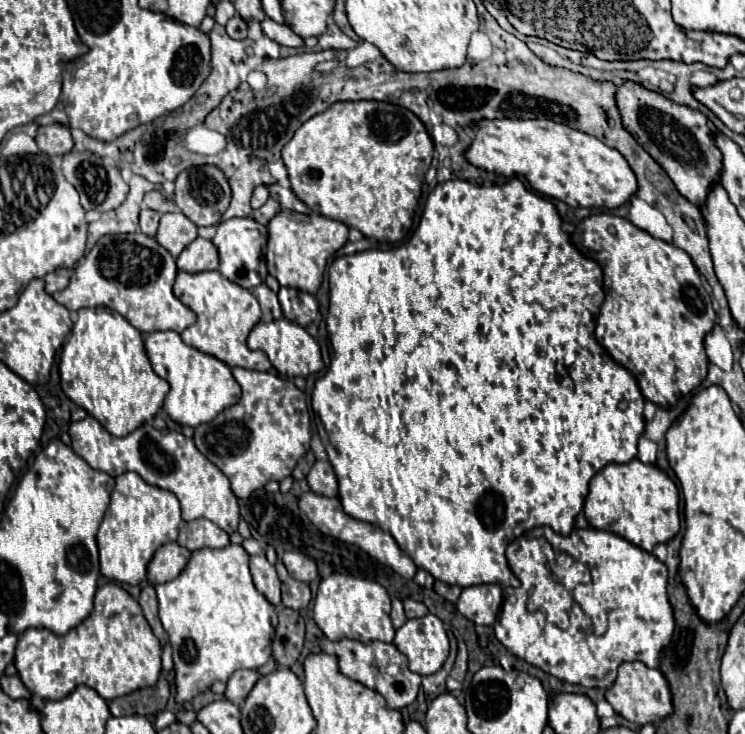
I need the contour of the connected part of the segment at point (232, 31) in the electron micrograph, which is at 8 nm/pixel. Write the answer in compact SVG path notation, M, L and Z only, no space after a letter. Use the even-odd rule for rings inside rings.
M236 14L234 18L228 20L228 24L226 24L226 32L228 32L230 38L234 38L234 40L242 40L242 38L246 38L246 22Z

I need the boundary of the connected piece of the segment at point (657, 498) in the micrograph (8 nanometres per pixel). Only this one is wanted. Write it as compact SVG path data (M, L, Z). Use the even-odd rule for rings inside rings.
M634 458L626 464L608 464L592 478L584 502L584 514L590 526L614 532L646 552L652 552L656 544L666 544L678 534L680 496L676 484L666 472Z

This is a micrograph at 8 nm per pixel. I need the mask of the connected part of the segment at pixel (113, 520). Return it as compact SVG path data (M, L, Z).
M126 472L116 476L116 488L112 492L110 506L104 514L104 520L98 528L98 550L100 550L100 572L102 576L118 582L126 582L138 586L146 580L148 562L154 552L174 542L180 534L182 526L180 502L168 490L146 484L138 474Z

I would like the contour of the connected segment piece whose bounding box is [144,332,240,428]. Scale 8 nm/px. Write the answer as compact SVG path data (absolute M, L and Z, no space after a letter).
M178 332L144 334L144 346L154 372L170 384L170 392L162 408L174 422L196 428L202 422L210 422L210 418L216 418L226 406L238 402L240 386L238 382L234 382L230 368L218 358L184 344Z

